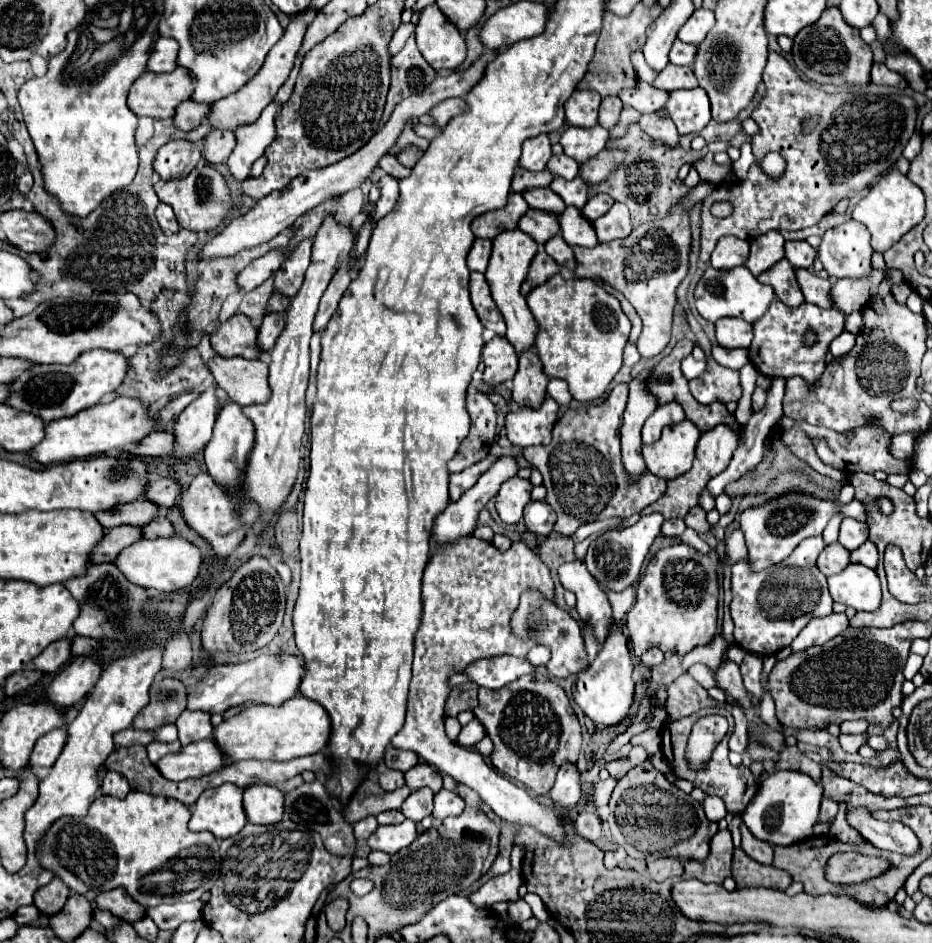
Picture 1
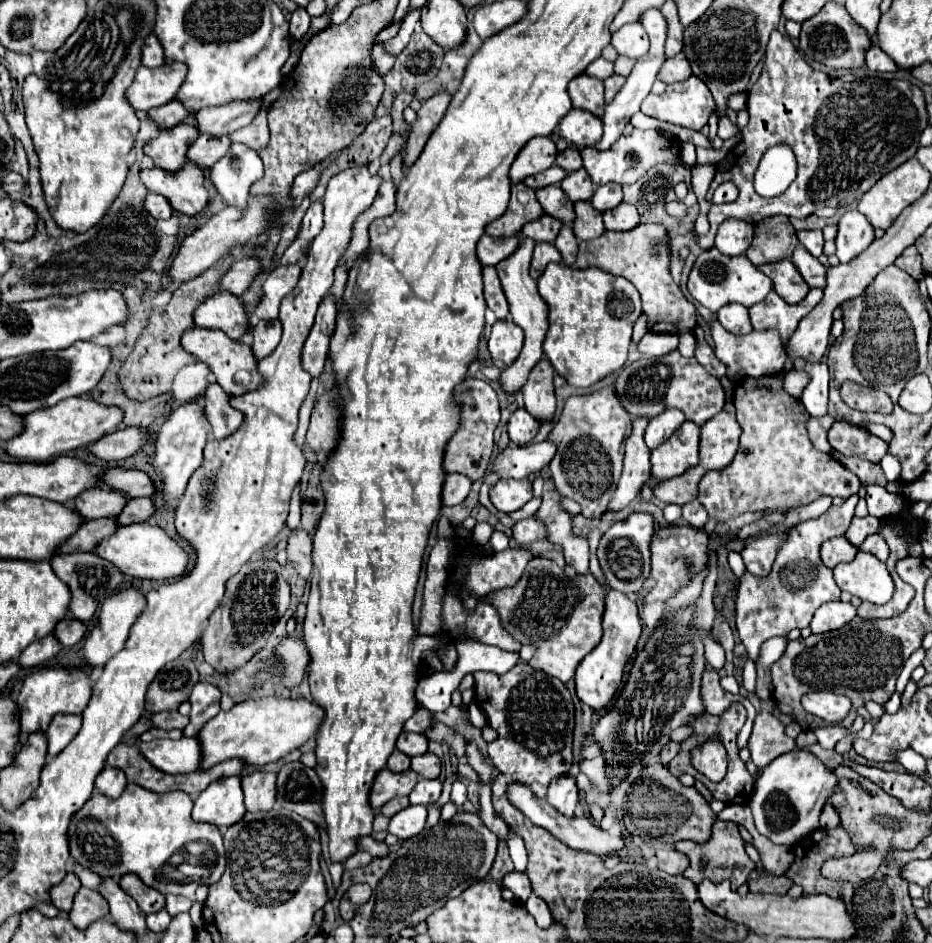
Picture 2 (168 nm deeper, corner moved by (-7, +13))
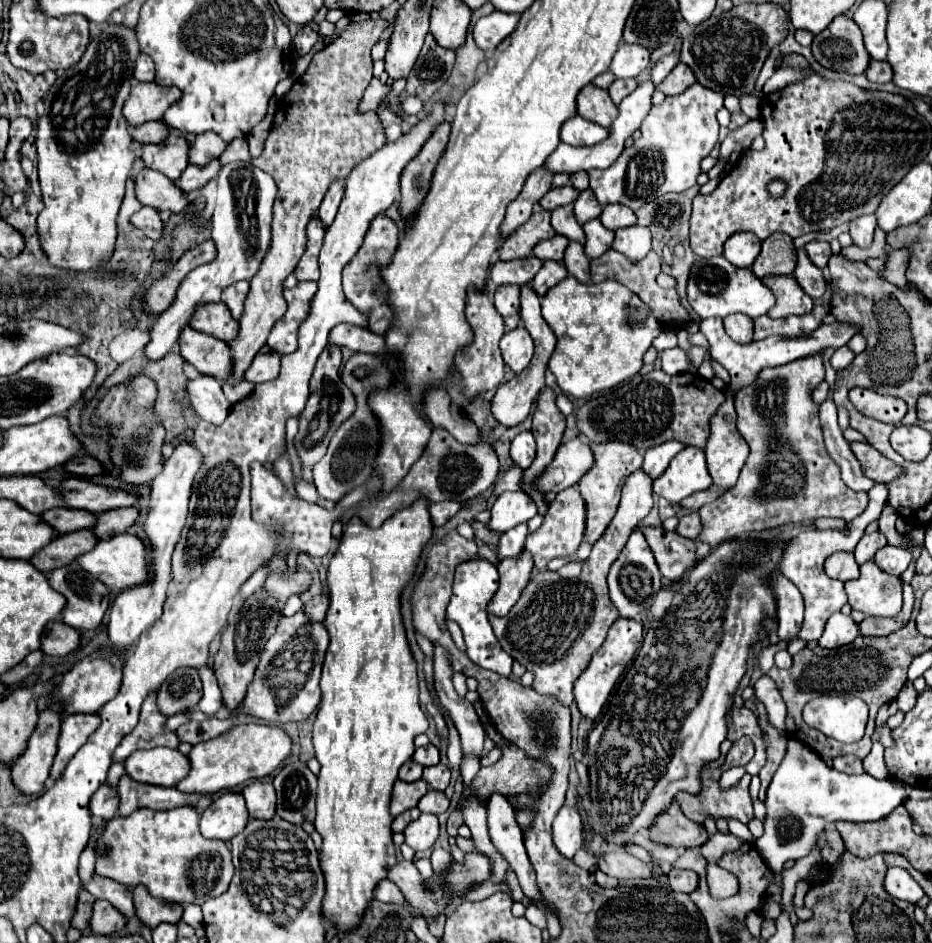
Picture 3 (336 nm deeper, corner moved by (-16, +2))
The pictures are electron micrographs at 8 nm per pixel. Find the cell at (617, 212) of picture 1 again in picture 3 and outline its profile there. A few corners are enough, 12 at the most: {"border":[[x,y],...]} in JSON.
{"border":[[640,225],[616,229],[612,249],[640,261],[652,249]]}

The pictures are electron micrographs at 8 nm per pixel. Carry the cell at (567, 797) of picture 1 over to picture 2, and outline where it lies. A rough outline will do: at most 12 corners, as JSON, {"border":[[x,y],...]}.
{"border":[[561,776],[551,782],[547,802],[573,818],[579,790],[575,780]]}

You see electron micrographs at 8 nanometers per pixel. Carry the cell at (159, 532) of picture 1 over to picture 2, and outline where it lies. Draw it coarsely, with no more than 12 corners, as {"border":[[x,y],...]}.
{"border":[[129,498],[115,522],[145,522],[153,516],[151,498]]}

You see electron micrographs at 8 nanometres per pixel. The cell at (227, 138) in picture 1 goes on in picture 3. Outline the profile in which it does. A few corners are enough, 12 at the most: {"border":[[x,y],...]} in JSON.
{"border":[[188,165],[176,183],[188,191],[204,187],[220,171],[210,165]]}

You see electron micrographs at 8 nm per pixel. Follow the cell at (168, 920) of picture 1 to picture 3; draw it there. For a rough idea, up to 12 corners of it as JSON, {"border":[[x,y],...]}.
{"border":[[186,905],[182,921],[192,927],[202,925],[202,909]]}

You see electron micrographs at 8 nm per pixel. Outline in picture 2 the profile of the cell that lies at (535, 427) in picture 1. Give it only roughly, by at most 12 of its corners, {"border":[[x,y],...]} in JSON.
{"border":[[525,408],[511,414],[509,440],[525,446],[535,438],[535,418]]}

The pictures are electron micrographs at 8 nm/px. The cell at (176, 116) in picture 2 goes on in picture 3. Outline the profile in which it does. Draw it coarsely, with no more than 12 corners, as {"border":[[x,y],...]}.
{"border":[[160,121],[132,127],[134,141],[162,143],[170,129]]}

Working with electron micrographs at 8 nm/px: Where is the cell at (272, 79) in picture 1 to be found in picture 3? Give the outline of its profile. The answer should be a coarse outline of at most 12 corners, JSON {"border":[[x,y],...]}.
{"border":[[214,131],[200,133],[190,147],[190,163],[218,159],[228,143]]}

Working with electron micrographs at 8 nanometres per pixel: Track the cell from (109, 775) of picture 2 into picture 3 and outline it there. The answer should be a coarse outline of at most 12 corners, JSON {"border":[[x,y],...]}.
{"border":[[102,785],[90,801],[94,817],[112,819],[120,797],[116,787]]}

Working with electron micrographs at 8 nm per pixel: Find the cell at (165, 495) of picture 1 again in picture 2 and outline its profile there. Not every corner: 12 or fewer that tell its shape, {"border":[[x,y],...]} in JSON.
{"border":[[109,468],[103,484],[129,498],[155,494],[145,472]]}

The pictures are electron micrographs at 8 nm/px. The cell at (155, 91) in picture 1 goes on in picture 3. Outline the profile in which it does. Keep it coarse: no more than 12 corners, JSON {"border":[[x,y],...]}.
{"border":[[134,83],[124,117],[142,125],[164,117],[182,93],[158,83]]}

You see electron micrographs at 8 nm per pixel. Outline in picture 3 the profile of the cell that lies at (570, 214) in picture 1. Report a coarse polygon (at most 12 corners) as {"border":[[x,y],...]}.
{"border":[[598,219],[584,223],[586,255],[600,257],[612,247],[614,231]]}

